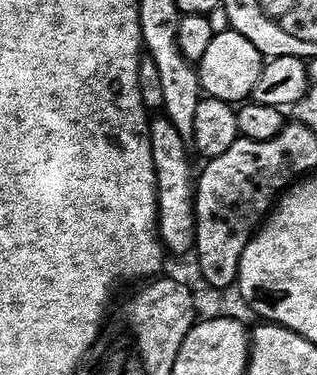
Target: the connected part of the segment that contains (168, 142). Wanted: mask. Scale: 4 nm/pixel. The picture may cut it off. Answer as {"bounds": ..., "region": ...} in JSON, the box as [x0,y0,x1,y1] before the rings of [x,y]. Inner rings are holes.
{"bounds":[147,113,195,255],"region":[[[159,113],[147,124],[149,129],[149,149],[153,153],[153,169],[155,170],[155,192],[157,193],[157,217],[155,222],[159,228],[159,242],[168,252],[183,255],[192,250],[195,241],[195,188],[193,171],[187,160],[188,144],[177,133],[177,125],[169,121],[167,116]]]}

